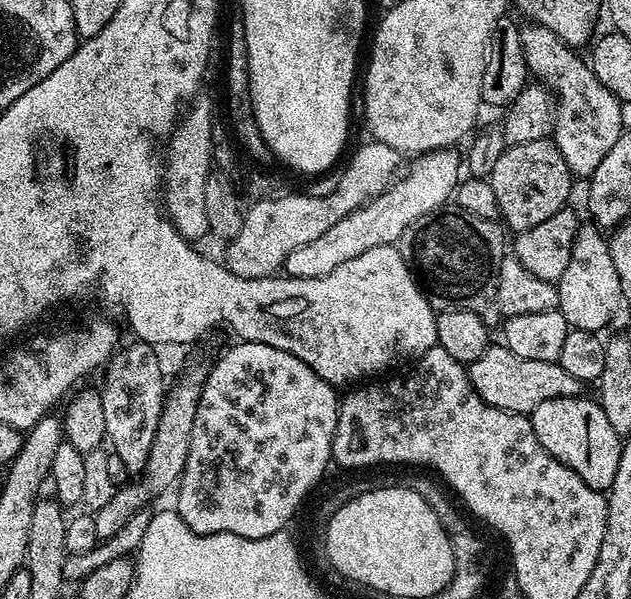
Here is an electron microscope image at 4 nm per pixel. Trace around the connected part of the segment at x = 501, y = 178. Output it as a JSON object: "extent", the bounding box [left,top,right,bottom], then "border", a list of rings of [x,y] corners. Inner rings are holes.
{"extent":[488,138,575,233],"border":[[[546,138],[539,142],[508,145],[495,162],[488,181],[497,199],[500,219],[518,233],[531,230],[531,226],[539,226],[539,222],[547,222],[547,218],[566,207],[570,203],[569,191],[573,188],[575,177],[569,171],[567,162],[563,162],[563,154],[559,154],[557,145]]]}

